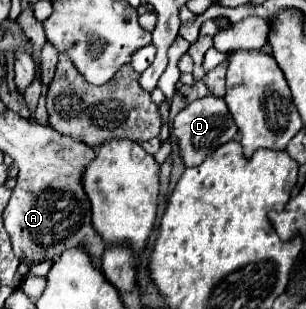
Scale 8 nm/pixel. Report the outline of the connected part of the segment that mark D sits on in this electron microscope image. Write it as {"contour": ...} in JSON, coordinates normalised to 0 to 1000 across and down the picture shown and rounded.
{"contour":[[[680,307],[680,314],[660,314],[660,320],[641,320],[627,327],[608,353],[595,353],[575,385],[569,385],[569,424],[562,424],[562,443],[588,456],[595,469],[595,515],[608,528],[608,540],[634,540],[647,534],[673,502],[686,502],[686,489],[699,489],[712,469],[725,463],[745,463],[758,450],[778,443],[778,411],[745,359],[745,340],[732,320],[719,314],[699,314],[699,307]]]}

